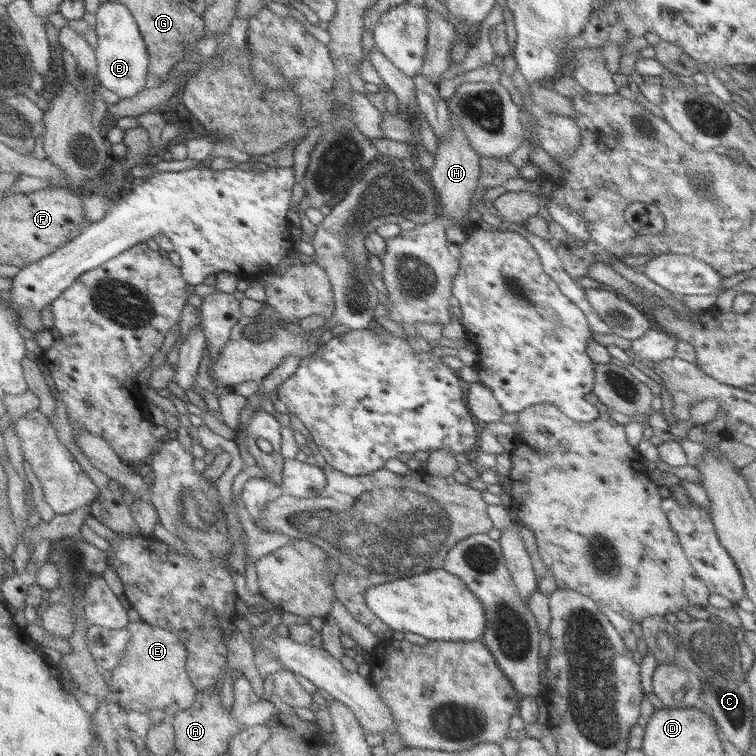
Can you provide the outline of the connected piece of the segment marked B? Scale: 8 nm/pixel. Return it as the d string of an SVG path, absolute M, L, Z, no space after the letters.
M118 2L101 3L95 16L96 44L94 58L96 76L94 83L107 88L117 98L131 98L136 92L146 88L145 77L149 60L136 21L131 13Z

